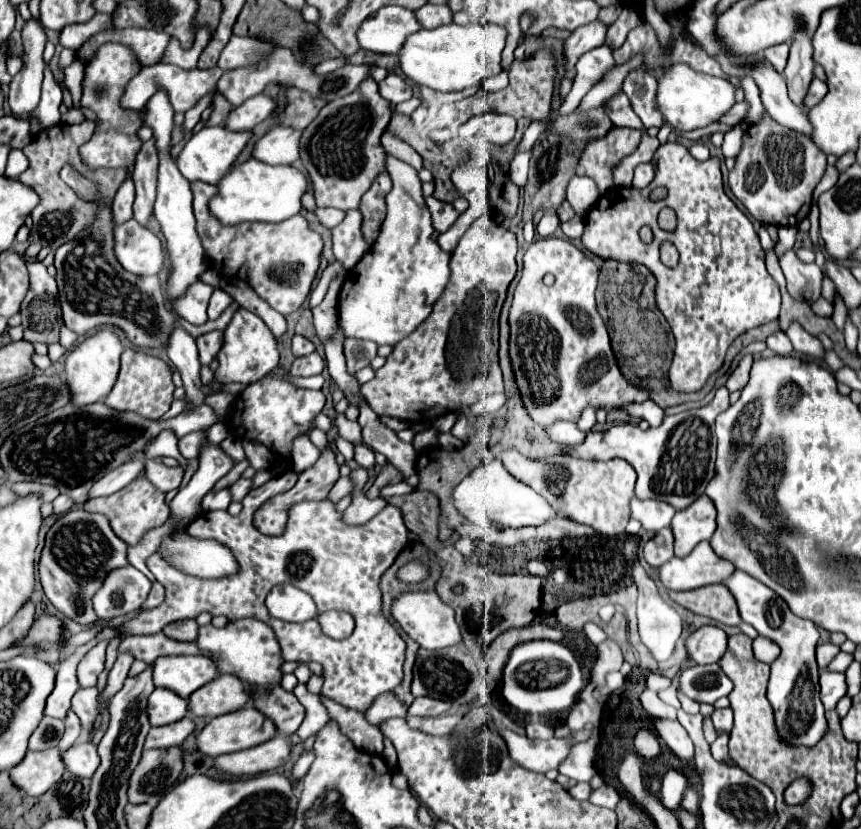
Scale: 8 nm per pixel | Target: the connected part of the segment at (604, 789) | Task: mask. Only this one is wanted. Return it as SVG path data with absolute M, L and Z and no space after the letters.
M601 785L599 789L593 789L591 797L589 797L591 803L601 805L601 807L609 807L609 809L615 809L615 805L617 805L619 799L621 799L621 795L611 785Z

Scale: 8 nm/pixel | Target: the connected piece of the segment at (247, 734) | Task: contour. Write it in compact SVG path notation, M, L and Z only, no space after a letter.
M245 707L239 711L233 711L229 715L213 717L199 733L197 733L197 751L207 757L217 757L223 753L243 751L255 745L261 745L269 741L277 731L273 729L273 721L269 721L263 713L259 713L255 707Z

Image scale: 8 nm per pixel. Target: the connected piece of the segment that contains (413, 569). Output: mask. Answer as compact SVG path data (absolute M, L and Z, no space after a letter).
M411 561L411 563L407 563L407 565L399 571L399 579L403 579L405 583L417 583L417 581L425 579L427 575L429 575L427 567L425 567L423 563L419 563L419 561Z

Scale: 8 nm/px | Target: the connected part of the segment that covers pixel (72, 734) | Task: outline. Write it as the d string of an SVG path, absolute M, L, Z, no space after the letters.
M69 711L67 719L65 719L65 735L63 735L63 739L59 741L57 749L59 749L59 751L69 749L69 745L73 745L79 737L81 737L81 723L79 723L79 717L77 717L73 711Z

